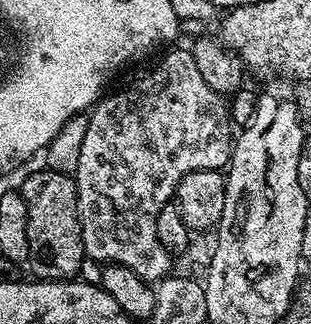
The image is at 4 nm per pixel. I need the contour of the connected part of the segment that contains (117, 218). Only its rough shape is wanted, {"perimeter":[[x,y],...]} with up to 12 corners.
{"perimeter":[[188,47],[88,113],[86,257],[171,272],[159,210],[234,133]]}

